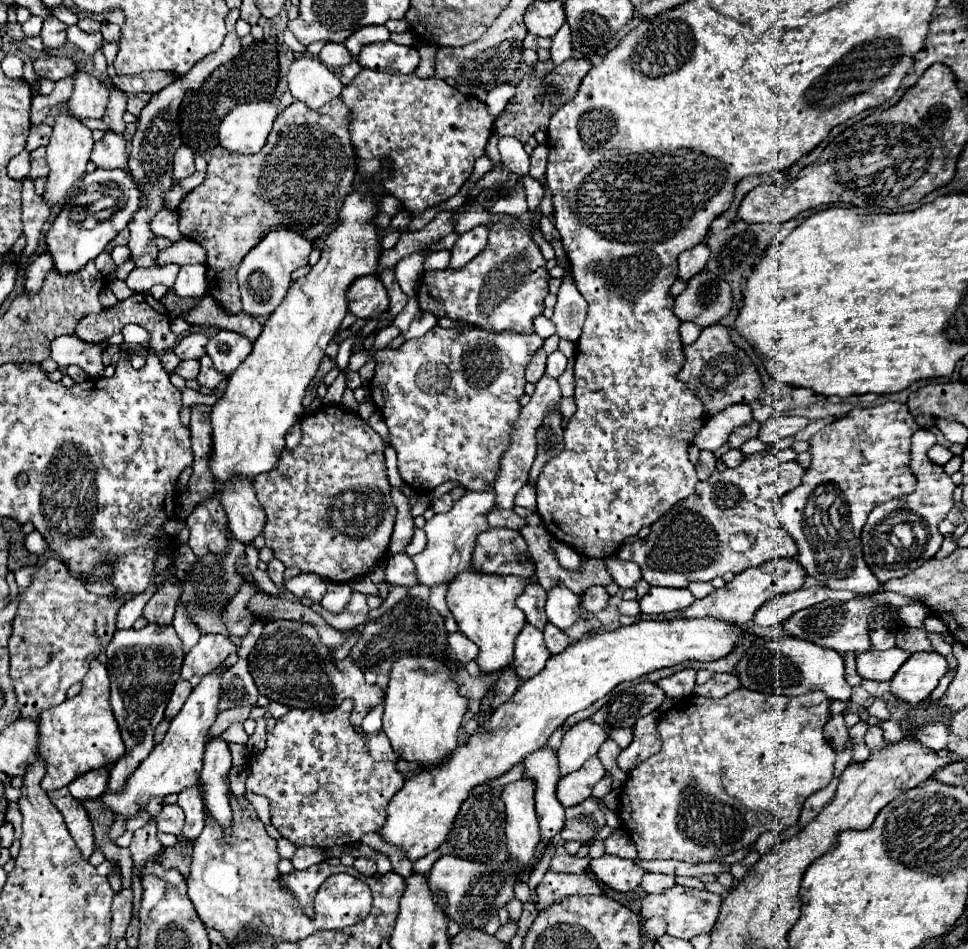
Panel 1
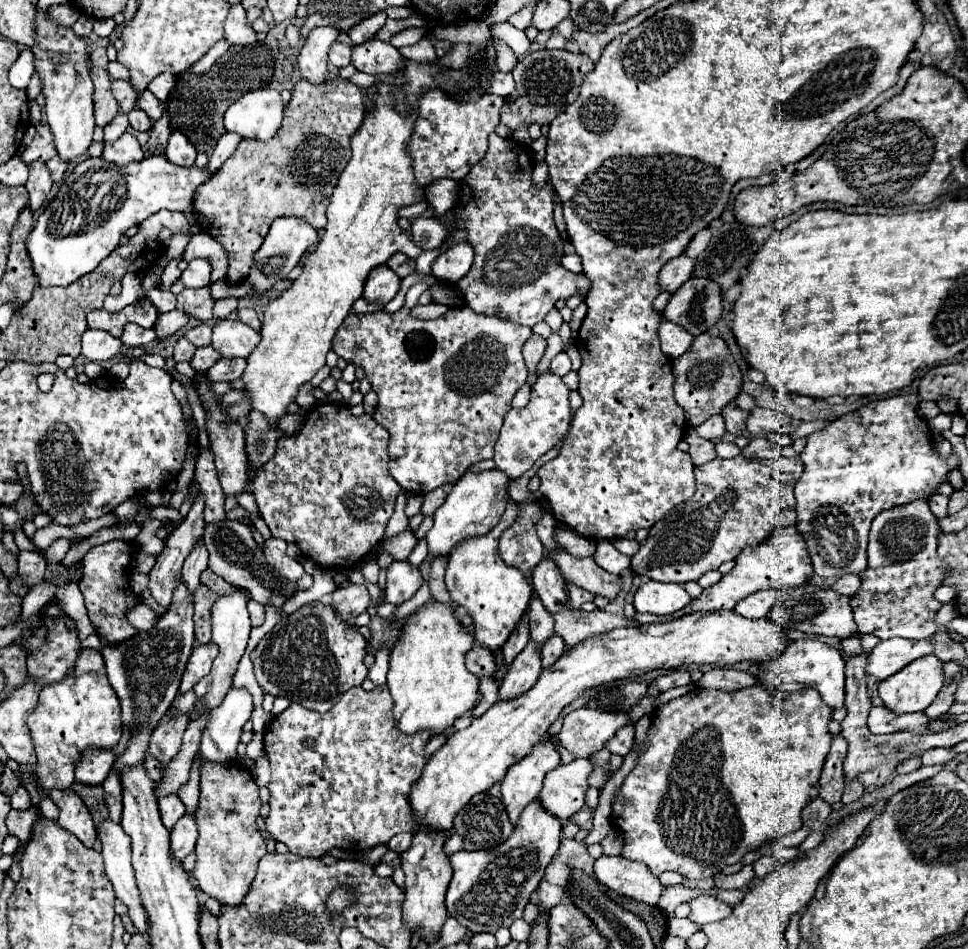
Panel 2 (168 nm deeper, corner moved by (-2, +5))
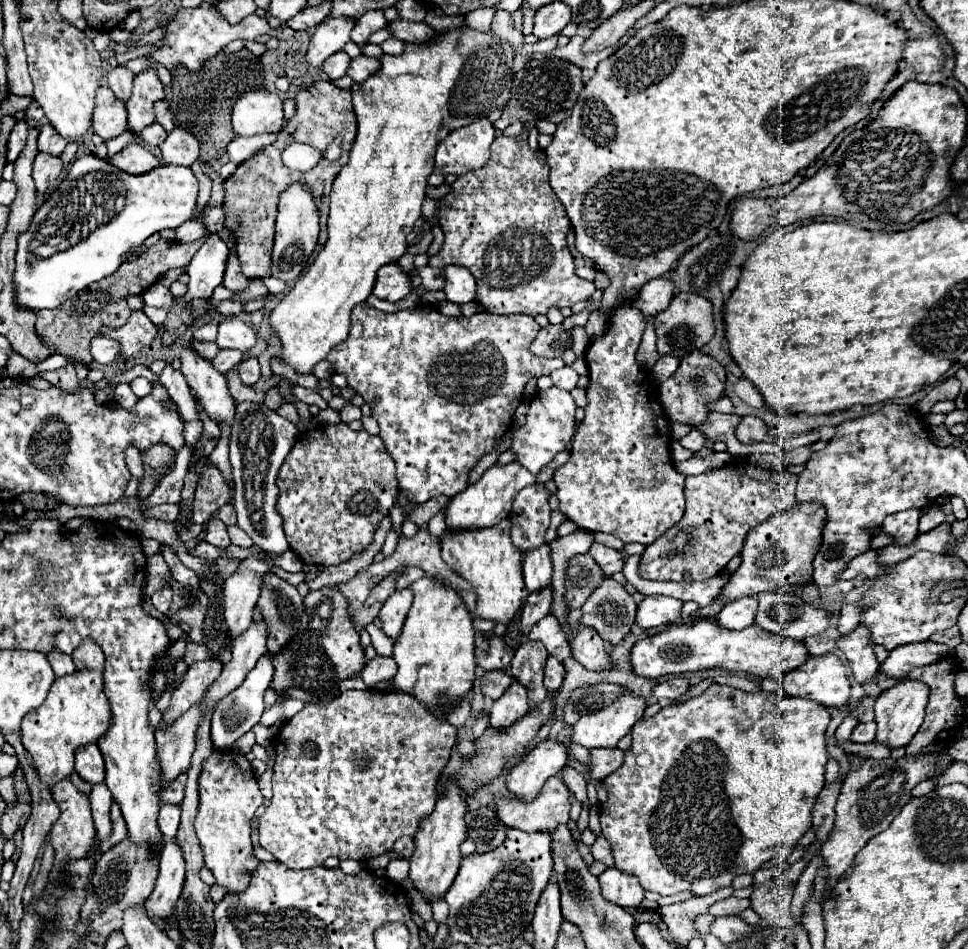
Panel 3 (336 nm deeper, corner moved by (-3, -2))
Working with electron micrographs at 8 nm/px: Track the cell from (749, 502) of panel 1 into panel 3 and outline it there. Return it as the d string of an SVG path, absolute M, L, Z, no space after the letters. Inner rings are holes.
M733 462L717 470L709 470L697 476L687 476L685 480L685 496L687 496L687 508L683 518L671 526L663 536L659 536L651 546L645 548L639 564L641 578L647 580L705 580L719 574L725 564L737 556L743 548L745 536L749 530L771 518L773 514L779 514L783 510L793 508L795 502L795 486L797 486L797 474L791 474L789 470L763 470L751 462Z

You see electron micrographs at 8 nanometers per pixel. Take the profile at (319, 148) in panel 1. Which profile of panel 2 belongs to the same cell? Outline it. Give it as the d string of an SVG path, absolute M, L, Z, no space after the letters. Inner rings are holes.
M328 73L324 85L312 85L306 79L302 79L292 89L292 99L284 109L284 121L278 133L268 141L242 139L234 155L228 157L226 163L216 171L214 179L198 187L194 205L196 211L204 215L200 217L202 219L200 225L202 231L218 239L228 251L228 263L230 263L228 281L240 283L242 279L248 277L252 269L254 253L264 243L270 223L276 217L294 215L306 219L314 229L326 227L326 207L328 207L330 191L334 191L338 175L342 173L342 167L350 159L350 137L362 125L364 115L366 115L364 95L354 83L342 79L336 73Z

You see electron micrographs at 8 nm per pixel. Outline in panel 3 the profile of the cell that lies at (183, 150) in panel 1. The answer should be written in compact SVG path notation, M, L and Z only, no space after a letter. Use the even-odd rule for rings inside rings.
M175 128L159 148L163 162L173 166L191 166L199 158L197 138L181 128Z

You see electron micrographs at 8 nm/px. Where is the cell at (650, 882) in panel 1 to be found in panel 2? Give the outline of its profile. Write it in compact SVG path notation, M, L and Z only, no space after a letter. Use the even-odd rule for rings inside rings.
M674 885L674 887L668 887L662 891L662 899L658 901L658 907L662 911L666 911L668 917L674 917L674 909L684 903L684 901L690 901L698 895L712 895L716 897L716 893L710 889L710 891L702 891L702 889L684 889L682 885Z

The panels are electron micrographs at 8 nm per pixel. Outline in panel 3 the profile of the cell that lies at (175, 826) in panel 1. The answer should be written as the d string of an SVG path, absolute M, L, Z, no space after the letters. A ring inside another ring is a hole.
M171 804L161 806L157 822L159 822L159 830L167 842L175 838L177 828L179 828L179 818L181 818L181 806L171 806Z

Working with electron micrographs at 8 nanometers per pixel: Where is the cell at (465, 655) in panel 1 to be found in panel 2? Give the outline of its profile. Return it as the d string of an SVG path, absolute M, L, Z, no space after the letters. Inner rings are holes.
M474 647L472 651L468 651L466 655L466 669L480 677L494 677L496 673L496 661L494 661L494 653L486 647Z

